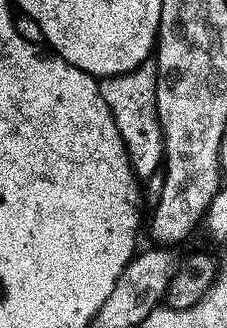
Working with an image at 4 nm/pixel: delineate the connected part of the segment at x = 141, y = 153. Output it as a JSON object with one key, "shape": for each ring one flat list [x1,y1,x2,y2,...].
{"shape":[[147,64,131,74,105,79,101,83,102,95,124,136,130,162,139,179,147,180,163,169,166,160,166,141,158,115,158,67]]}

